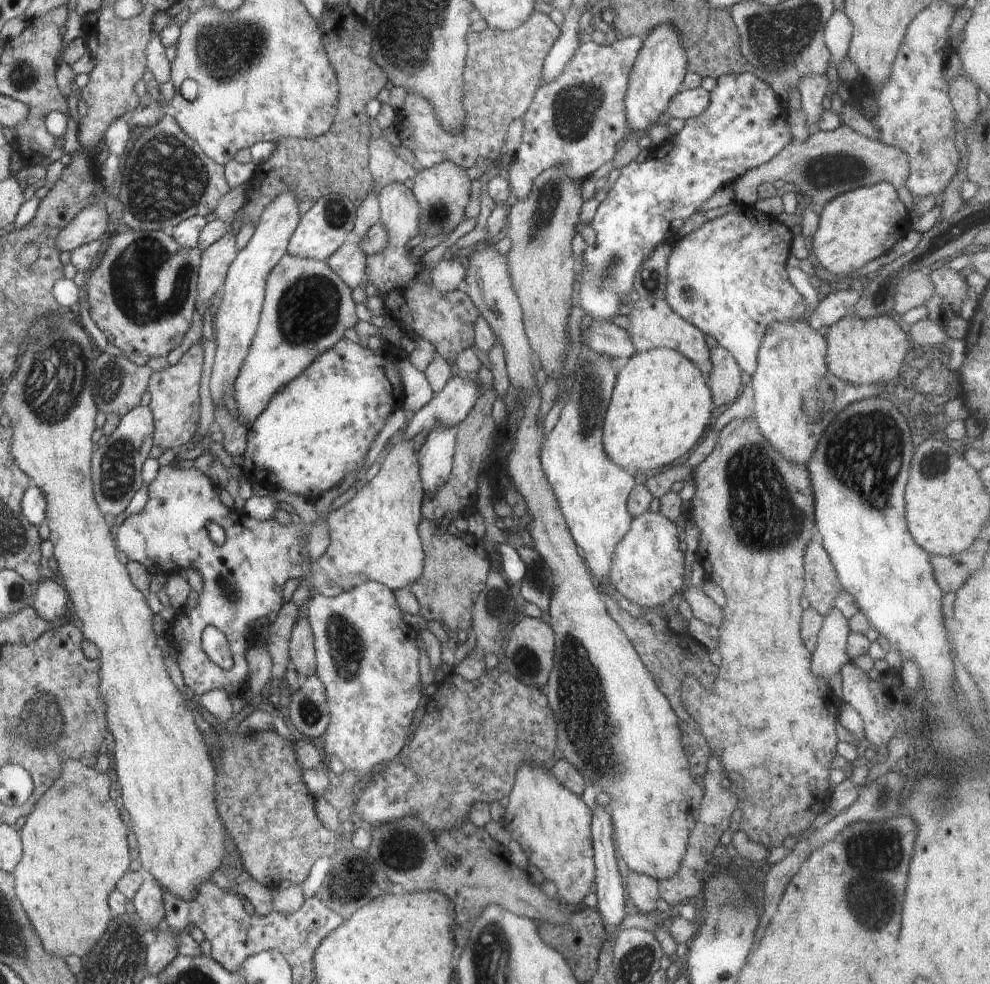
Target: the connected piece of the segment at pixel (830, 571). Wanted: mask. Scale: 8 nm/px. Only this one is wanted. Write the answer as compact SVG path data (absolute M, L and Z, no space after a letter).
M810 542L806 546L804 556L803 595L814 610L826 614L838 595L838 578L826 550L818 542Z

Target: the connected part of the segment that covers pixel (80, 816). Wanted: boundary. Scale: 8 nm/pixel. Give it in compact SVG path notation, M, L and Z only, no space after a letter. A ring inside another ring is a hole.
M68 761L57 782L48 788L36 810L26 818L22 835L23 854L13 871L15 878L15 894L19 902L24 902L24 910L28 910L28 918L36 922L36 930L40 930L40 939L47 954L64 959L76 955L82 959L103 937L107 927L111 925L109 905L106 900L110 892L116 888L116 882L122 878L130 866L130 852L126 836L126 826L120 820L120 812L116 802L108 796L110 780L106 774L86 768L80 762ZM88 852L98 852L100 856L92 858L88 868Z

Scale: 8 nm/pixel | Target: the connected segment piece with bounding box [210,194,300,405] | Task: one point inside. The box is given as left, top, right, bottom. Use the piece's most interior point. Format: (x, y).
(235, 321)

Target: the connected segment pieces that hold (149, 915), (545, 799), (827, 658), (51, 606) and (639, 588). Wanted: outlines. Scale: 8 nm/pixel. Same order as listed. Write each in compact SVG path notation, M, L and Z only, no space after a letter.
M143 880L131 902L137 911L137 916L145 925L155 927L163 922L165 916L163 890L154 880Z
M532 760L519 767L509 797L506 816L512 818L514 814L514 818L506 828L512 832L512 840L524 850L529 865L540 870L545 880L554 882L558 900L567 905L582 902L590 893L596 875L591 832L593 812L582 798L567 790L547 769Z
M834 607L828 616L823 617L822 627L812 652L811 668L831 682L835 675L840 676L842 666L849 662L847 639L849 636L847 619Z
M55 578L45 579L34 586L32 608L40 619L54 625L54 620L60 620L66 612L66 592L56 584Z
M649 510L644 514L634 517L628 533L620 540L612 556L611 574L608 582L619 597L625 597L632 603L639 605L644 610L652 606L663 606L672 600L677 592L682 592L687 584L685 578L686 560L685 553L680 551L680 528L659 513Z

